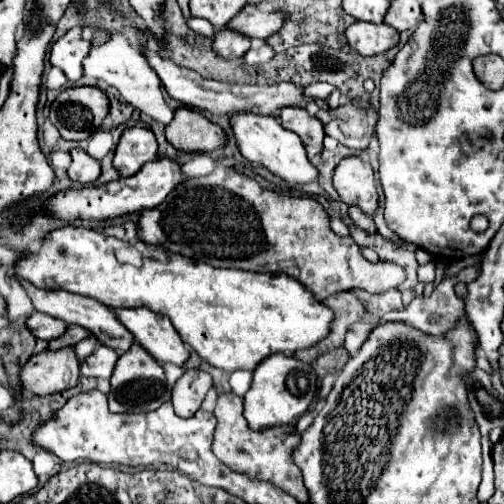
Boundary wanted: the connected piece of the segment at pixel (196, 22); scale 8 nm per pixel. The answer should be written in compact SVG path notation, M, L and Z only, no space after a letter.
M188 18L186 20L186 24L188 24L188 28L190 30L194 30L196 34L200 34L200 36L214 36L214 26L208 22L208 20L202 20L202 18Z

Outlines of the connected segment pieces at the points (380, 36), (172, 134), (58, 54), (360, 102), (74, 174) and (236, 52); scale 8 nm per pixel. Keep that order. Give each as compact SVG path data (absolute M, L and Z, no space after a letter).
M354 22L350 28L346 28L346 38L352 50L356 50L362 56L376 56L368 52L388 52L398 44L398 32L390 28L388 24L366 24L366 22Z
M178 108L174 120L166 126L166 138L176 150L210 152L226 146L226 132L196 110Z
M80 26L68 30L60 40L52 44L50 64L60 68L70 82L76 82L82 76L82 60L90 52L90 40L86 40Z
M358 98L336 110L318 110L316 118L324 124L326 134L340 144L354 150L366 150L370 136L374 134L378 110L370 106L366 98Z
M74 148L70 152L70 156L72 156L72 164L68 168L70 180L82 182L82 184L92 184L100 176L100 164L98 164L98 160L90 158L84 150Z
M222 28L216 32L212 46L220 58L234 60L234 58L242 58L248 52L250 40L238 32L230 32L228 28Z

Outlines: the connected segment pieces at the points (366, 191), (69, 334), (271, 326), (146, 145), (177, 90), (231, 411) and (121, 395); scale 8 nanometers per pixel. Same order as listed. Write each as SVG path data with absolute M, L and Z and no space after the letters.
M358 156L342 158L334 170L334 190L348 206L358 206L368 216L378 210L378 190L370 162Z
M70 324L60 338L50 340L50 346L48 346L48 348L50 348L50 350L58 350L58 348L64 348L64 346L74 346L74 344L78 344L82 338L86 338L88 334L90 334L90 332L86 332L86 328Z
M64 226L52 230L42 240L38 252L22 252L22 256L14 262L12 278L26 280L42 290L66 290L72 294L88 296L108 308L144 306L152 312L164 314L172 320L182 340L190 344L194 352L226 372L234 372L238 368L254 370L270 354L290 354L302 348L310 348L324 340L332 330L334 310L316 300L314 294L300 284L300 280L288 274L258 274L246 270L214 268L202 260L192 260L174 252L166 252L160 246L150 246L144 240L136 240L132 246L142 254L142 266L138 268L132 264L122 264L116 258L118 238L102 236L100 232L82 226Z
M134 126L122 132L122 138L114 152L114 168L120 176L134 176L146 162L156 160L156 138L152 130Z
M144 50L148 64L152 66L152 70L156 70L156 74L160 76L166 92L188 106L194 106L198 110L206 110L212 114L240 114L240 112L250 112L250 114L260 114L260 116L272 116L278 108L284 106L298 106L304 110L318 110L316 102L312 96L304 94L304 88L300 84L294 82L280 82L280 84L270 84L270 86L248 86L248 84L222 84L222 82L214 82L208 78L198 76L196 72L190 72L186 68L178 68L174 62L164 60L158 56L158 52L150 52Z
M236 394L218 396L218 404L214 408L214 416L218 418L218 424L214 432L214 444L212 444L212 450L218 456L218 460L222 460L232 470L250 476L252 480L272 482L274 486L294 496L298 502L310 502L308 490L302 482L302 470L296 466L292 458L296 446L300 446L300 440L302 440L300 434L288 430L294 426L250 430L250 426L246 424L246 418L242 416L242 406L244 406L242 398Z
M134 344L130 352L124 352L112 374L112 390L108 394L110 412L152 412L168 402L172 396L172 386L166 380L162 364L158 364L140 344Z

